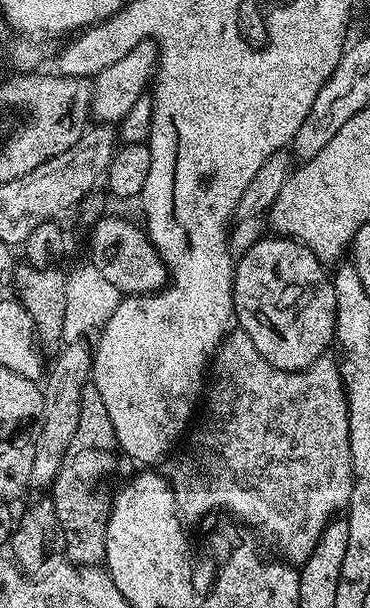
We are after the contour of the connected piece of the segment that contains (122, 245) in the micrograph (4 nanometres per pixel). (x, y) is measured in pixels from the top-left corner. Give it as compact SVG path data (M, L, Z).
M106 217L101 222L92 226L91 255L89 261L102 273L109 285L113 285L120 296L146 295L154 293L168 282L167 266L156 251L147 232L142 226L134 227L127 219L113 219Z

